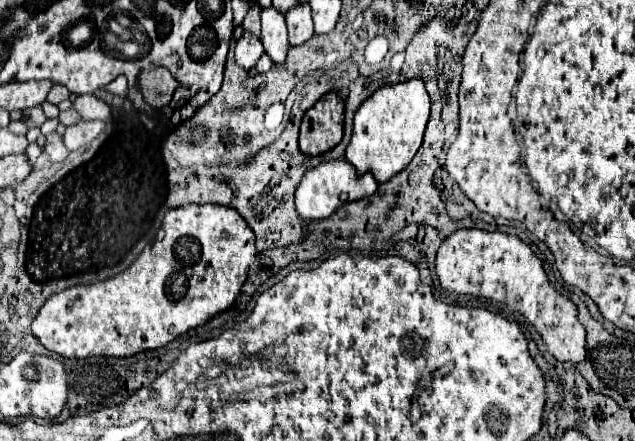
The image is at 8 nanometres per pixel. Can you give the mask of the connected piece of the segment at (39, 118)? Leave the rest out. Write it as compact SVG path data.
M32 106L32 108L22 110L22 120L26 122L28 128L32 128L32 126L42 126L42 122L46 120L46 116L44 116L44 112L42 112L40 106Z

